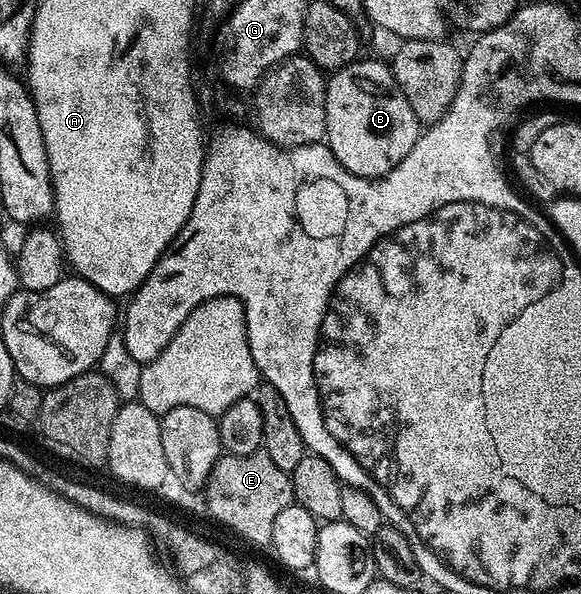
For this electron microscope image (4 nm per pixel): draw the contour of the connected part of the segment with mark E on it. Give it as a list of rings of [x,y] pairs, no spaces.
[[[259,451],[252,455],[226,453],[219,457],[209,476],[212,478],[211,509],[227,522],[224,529],[254,545],[269,546],[276,515],[280,515],[284,507],[295,504],[290,474],[280,471],[266,453]]]

